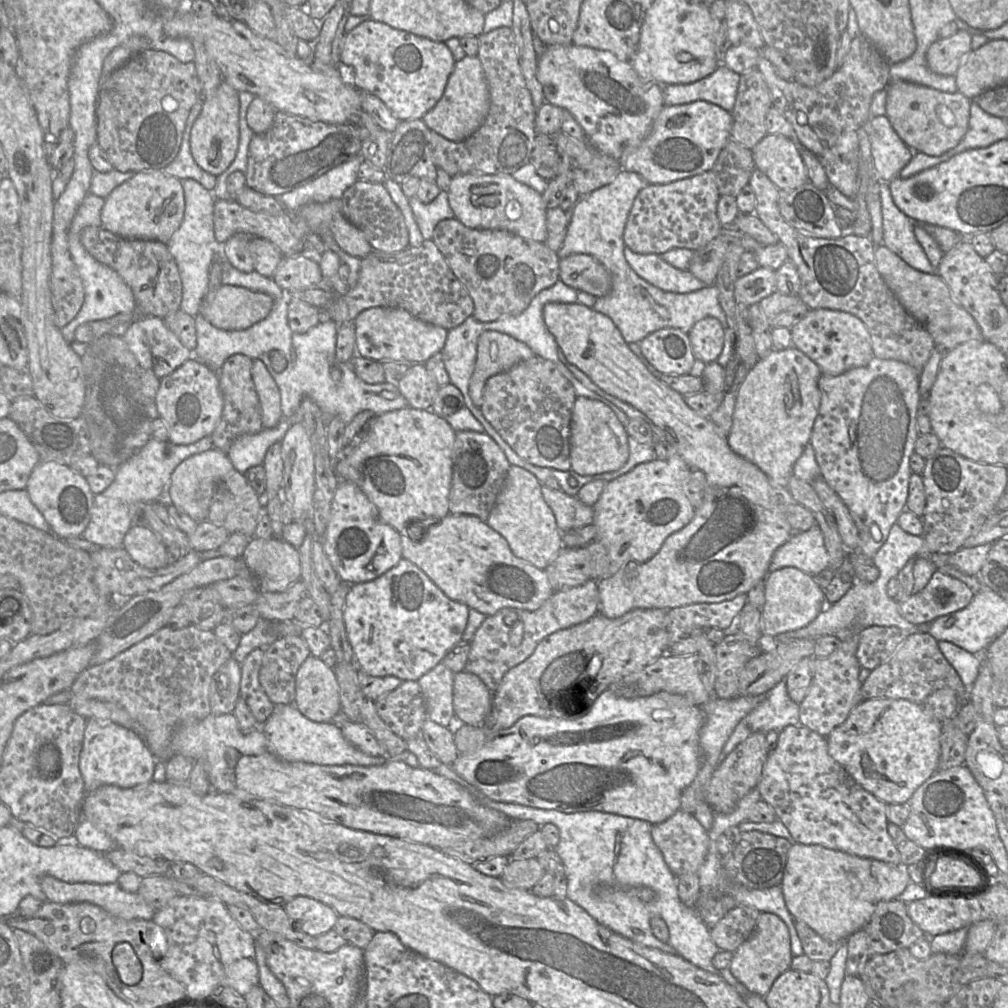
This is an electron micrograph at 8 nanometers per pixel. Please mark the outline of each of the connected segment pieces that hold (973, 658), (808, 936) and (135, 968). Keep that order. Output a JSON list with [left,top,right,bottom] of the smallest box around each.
[[938,641,981,689],[794,920,844,961],[111,943,143,985]]

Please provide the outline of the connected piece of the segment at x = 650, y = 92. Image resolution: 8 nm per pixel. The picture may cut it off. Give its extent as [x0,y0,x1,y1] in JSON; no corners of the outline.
[536,43,664,160]

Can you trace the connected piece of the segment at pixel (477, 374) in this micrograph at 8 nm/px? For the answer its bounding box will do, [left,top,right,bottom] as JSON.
[469,330,534,408]

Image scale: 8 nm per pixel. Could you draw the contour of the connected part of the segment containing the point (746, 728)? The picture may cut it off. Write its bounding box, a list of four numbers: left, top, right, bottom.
[722,678,801,759]

